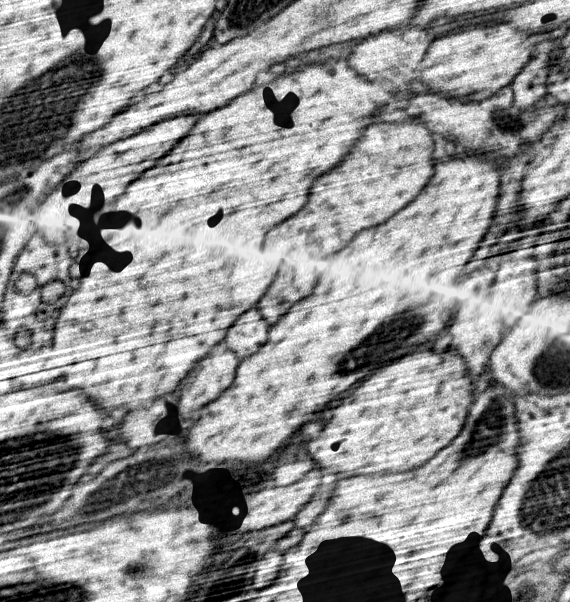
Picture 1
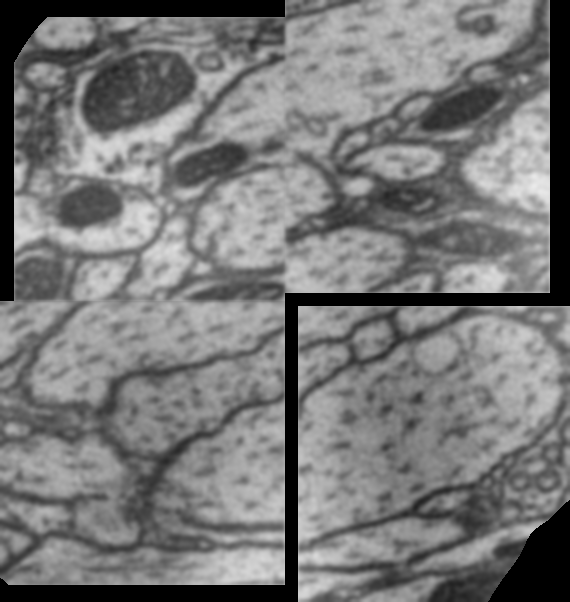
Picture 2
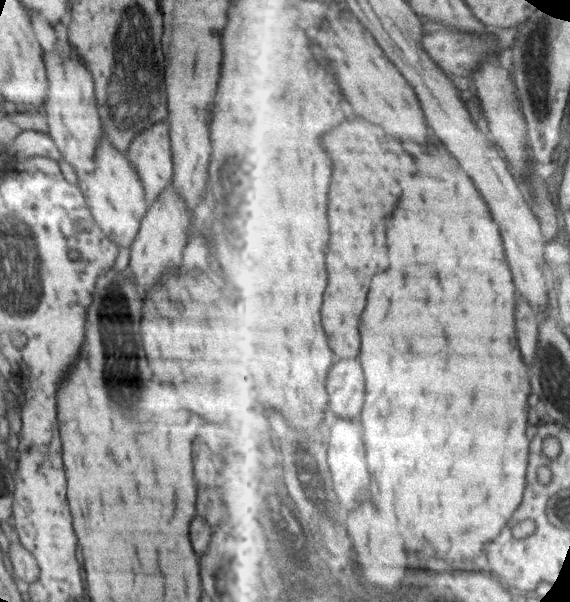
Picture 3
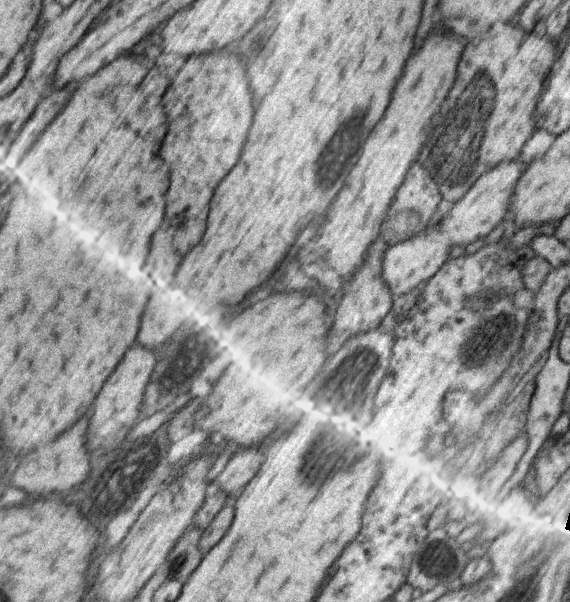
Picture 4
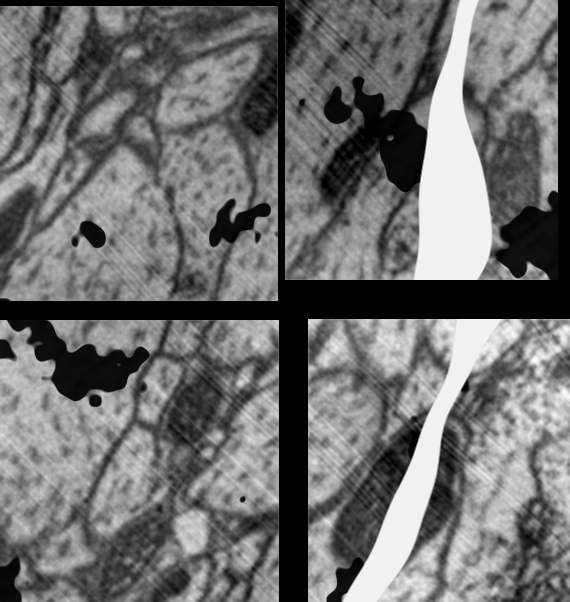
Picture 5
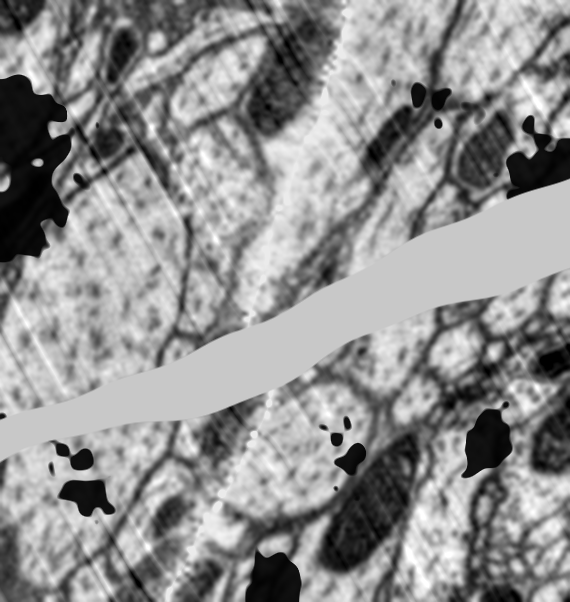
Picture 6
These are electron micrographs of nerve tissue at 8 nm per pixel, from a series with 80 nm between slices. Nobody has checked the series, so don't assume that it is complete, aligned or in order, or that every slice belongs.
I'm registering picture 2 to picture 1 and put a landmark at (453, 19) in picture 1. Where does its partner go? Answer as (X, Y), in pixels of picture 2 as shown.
(24, 521)

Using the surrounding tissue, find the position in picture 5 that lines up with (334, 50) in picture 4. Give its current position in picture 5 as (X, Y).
(342, 79)

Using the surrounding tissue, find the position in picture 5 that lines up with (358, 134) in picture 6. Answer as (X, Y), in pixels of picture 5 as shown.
(327, 138)

